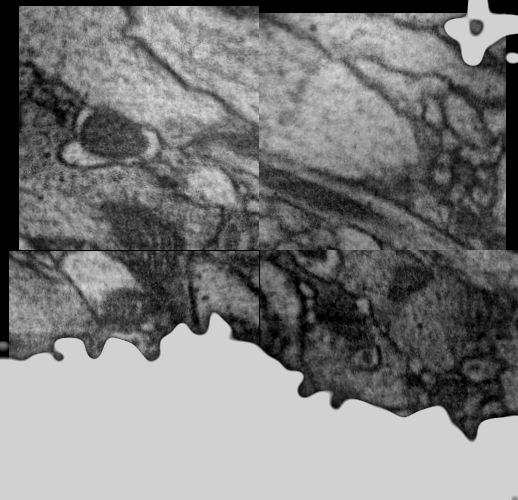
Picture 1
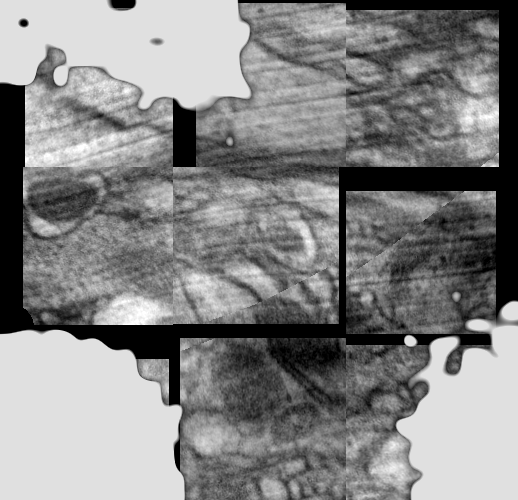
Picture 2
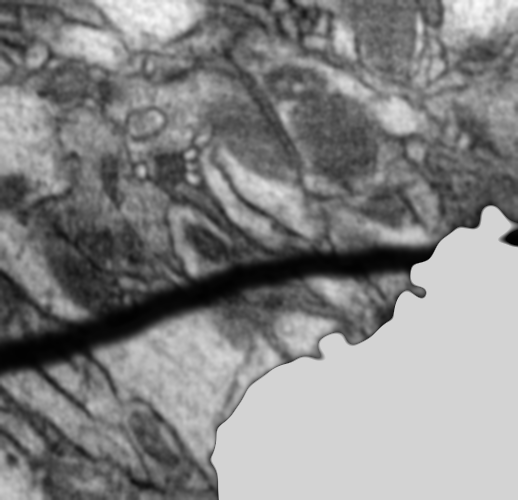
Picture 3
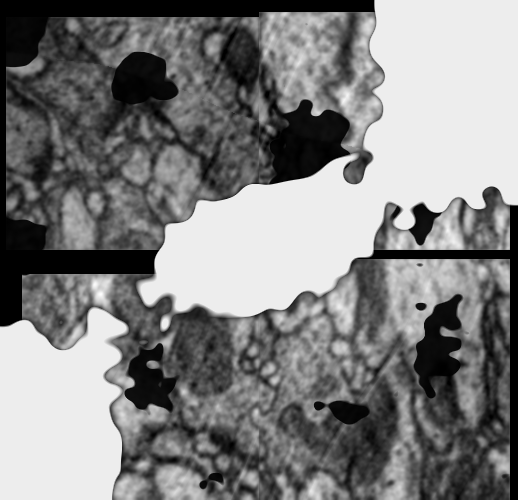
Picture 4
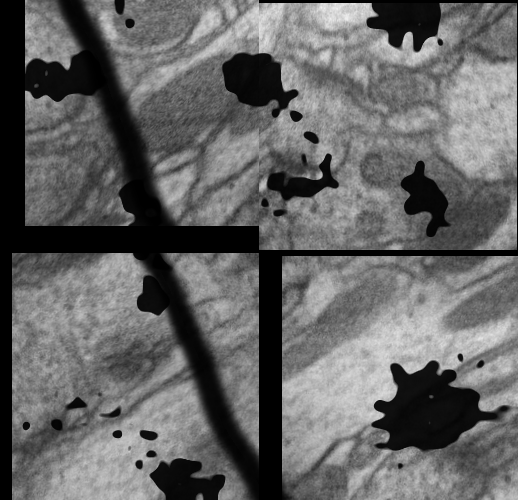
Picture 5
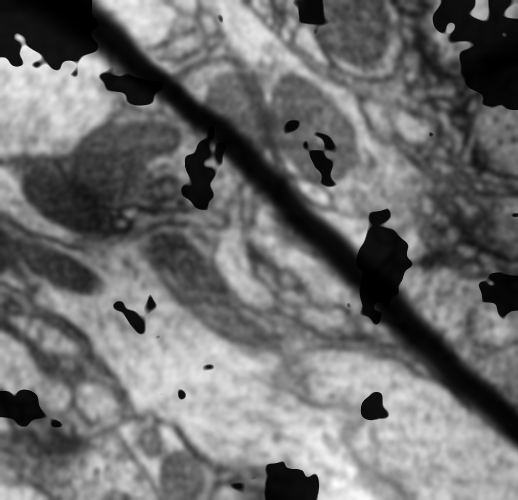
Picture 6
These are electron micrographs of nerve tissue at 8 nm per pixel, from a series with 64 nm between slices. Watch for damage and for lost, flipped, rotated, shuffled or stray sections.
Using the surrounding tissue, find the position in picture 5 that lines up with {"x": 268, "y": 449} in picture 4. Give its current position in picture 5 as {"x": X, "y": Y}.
{"x": 381, "y": 128}

